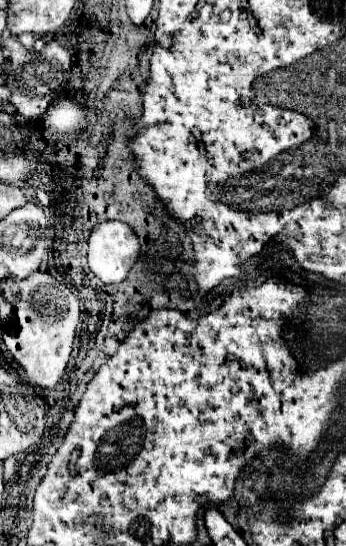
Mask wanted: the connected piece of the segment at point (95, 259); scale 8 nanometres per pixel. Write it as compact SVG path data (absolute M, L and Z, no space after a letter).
M118 220L92 228L88 238L88 266L104 284L122 282L140 256L136 232Z

